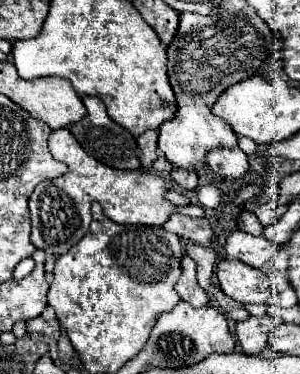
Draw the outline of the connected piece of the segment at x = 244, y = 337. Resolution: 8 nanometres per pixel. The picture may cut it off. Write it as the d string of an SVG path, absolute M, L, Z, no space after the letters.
M264 314L264 316L250 316L248 320L244 322L238 322L236 324L236 338L242 346L242 352L244 354L260 354L264 348L266 348L266 340L268 340L268 334L280 326L282 322L278 322L278 318L270 316L270 314Z

